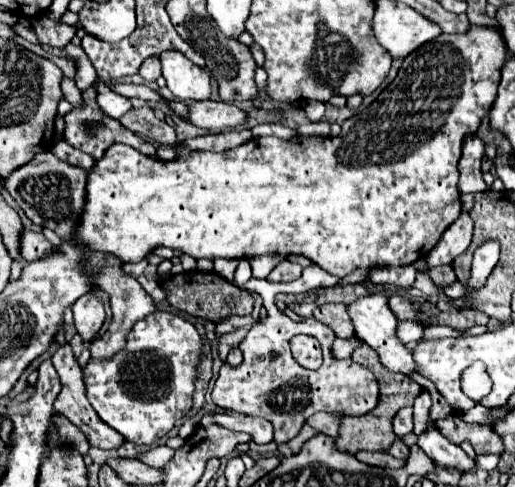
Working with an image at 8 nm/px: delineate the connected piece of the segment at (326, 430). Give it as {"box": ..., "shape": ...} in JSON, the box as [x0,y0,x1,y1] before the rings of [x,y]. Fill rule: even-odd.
{"box":[308,413,340,437],"shape":[[[316,413],[312,419],[308,419],[310,427],[318,429],[320,433],[324,433],[328,437],[338,435],[338,423],[340,423],[340,415],[336,417],[334,413]]]}

